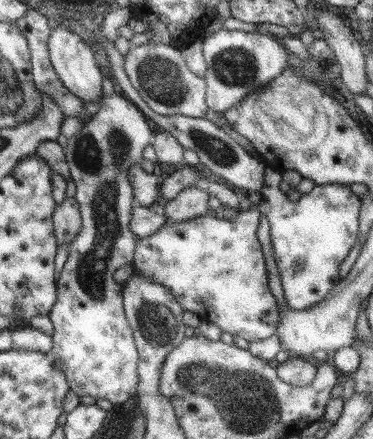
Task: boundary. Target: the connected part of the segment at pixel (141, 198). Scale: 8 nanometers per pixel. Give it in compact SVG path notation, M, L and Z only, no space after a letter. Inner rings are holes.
M141 164L129 168L128 179L134 190L134 207L156 207L160 203L161 177L158 173L147 173Z

